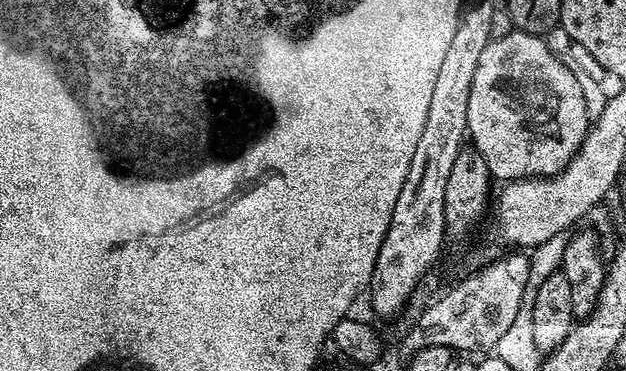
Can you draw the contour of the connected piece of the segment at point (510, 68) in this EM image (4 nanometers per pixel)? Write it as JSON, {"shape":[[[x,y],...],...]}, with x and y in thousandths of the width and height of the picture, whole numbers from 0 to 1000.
{"shape":[[[826,78],[808,100],[781,105],[776,132],[770,132],[770,154],[764,154],[764,186],[757,186],[757,218],[751,218],[751,283],[744,294],[744,326],[748,329],[746,372],[759,407],[776,434],[788,485],[874,482],[879,472],[890,472],[923,412],[930,380],[939,364],[942,318],[938,310],[930,221],[925,210],[920,213],[919,197],[899,167],[903,162],[882,140],[864,97],[843,94],[840,86]]]}

